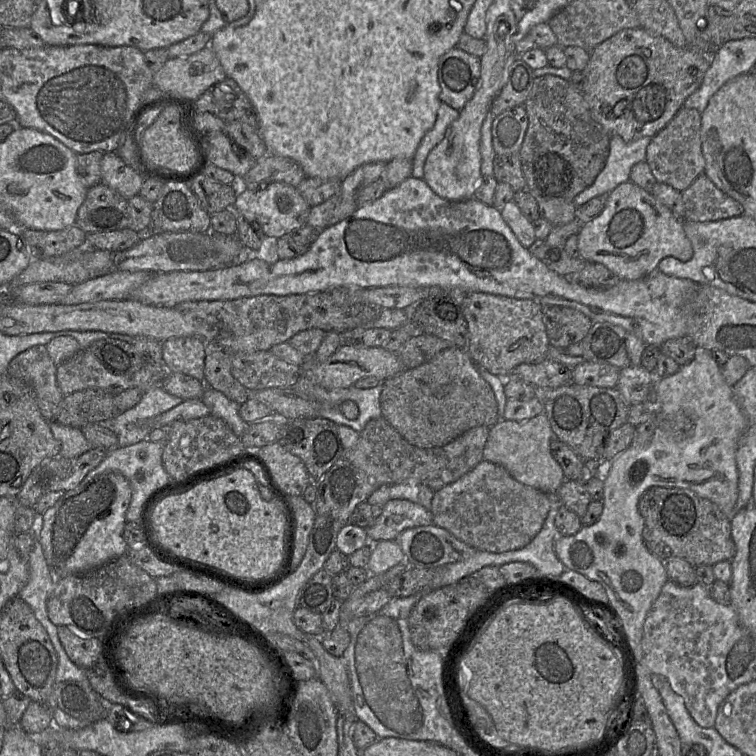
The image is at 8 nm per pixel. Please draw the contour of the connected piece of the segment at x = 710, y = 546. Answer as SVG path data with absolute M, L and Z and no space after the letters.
M651 487L640 496L638 509L644 521L644 544L662 562L680 558L697 567L733 559L735 544L731 537L730 519L711 501L691 490Z

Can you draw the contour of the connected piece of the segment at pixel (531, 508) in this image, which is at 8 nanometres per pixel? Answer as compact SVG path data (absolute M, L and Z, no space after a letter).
M482 460L456 481L434 492L433 524L477 550L502 553L528 545L540 532L554 495L515 480L503 467Z

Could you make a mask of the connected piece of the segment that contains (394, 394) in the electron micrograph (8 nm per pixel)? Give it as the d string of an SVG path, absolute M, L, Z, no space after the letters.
M451 347L428 362L385 380L380 396L382 417L410 444L419 448L443 446L477 426L492 427L499 421L498 403L490 384L482 377L466 349Z

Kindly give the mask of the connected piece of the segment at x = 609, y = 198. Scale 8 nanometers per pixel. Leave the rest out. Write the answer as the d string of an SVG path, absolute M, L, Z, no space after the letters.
M631 181L621 183L606 196L605 206L601 213L581 226L577 233L579 256L587 262L606 266L621 280L642 278L655 271L659 262L665 257L674 257L682 262L692 258L693 248L685 234L683 221L684 219L675 217L672 211L660 203L651 192Z

